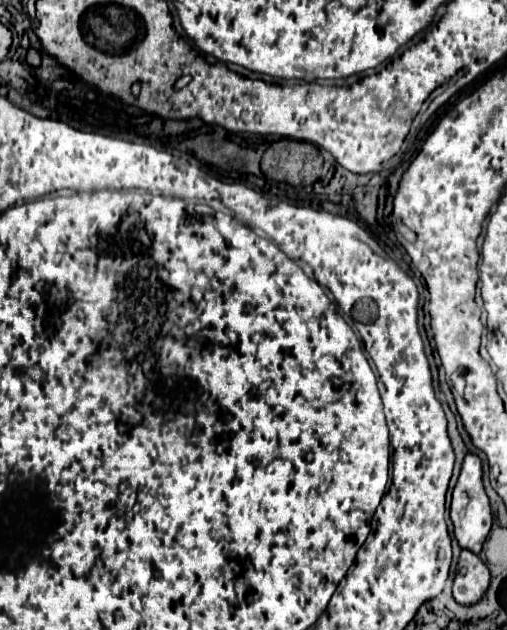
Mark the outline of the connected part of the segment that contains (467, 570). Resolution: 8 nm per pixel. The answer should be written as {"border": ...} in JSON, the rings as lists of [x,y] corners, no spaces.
{"border":[[[462,550],[458,560],[458,574],[454,580],[454,600],[464,606],[476,604],[490,586],[488,566],[472,552]]]}

